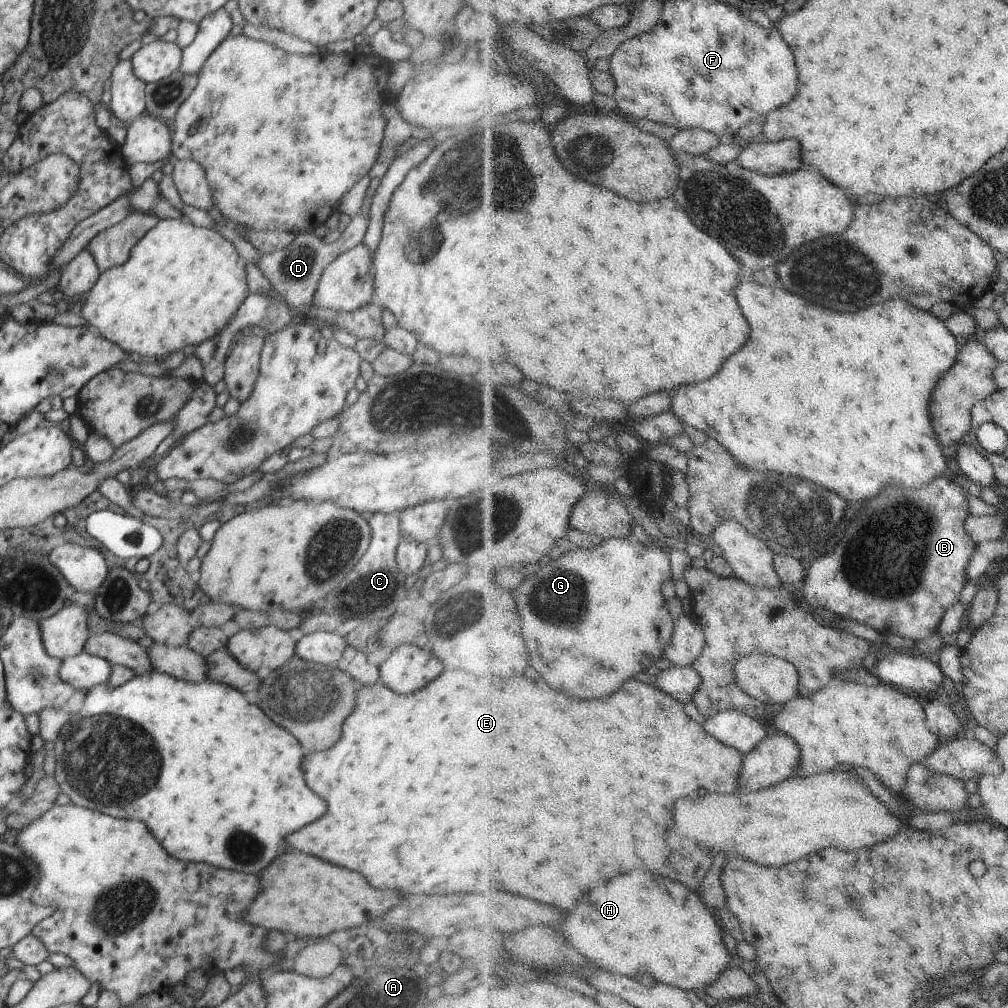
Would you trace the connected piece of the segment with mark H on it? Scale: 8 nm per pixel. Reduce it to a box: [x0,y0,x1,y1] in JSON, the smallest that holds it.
[564,870,735,992]

